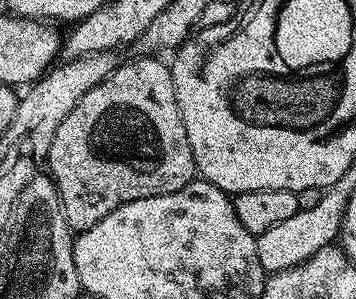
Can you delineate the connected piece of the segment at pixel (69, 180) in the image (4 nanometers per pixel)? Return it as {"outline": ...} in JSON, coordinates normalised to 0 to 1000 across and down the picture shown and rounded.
{"outline":[[[444,187],[399,191],[410,194],[376,194],[368,207],[346,204],[295,268],[281,281],[270,281],[270,294],[236,308],[236,321],[225,321],[213,361],[202,361],[202,375],[191,375],[191,388],[180,388],[169,428],[157,428],[157,455],[146,455],[146,495],[135,495],[124,542],[126,552],[140,552],[135,579],[169,642],[180,722],[185,726],[185,746],[197,753],[199,773],[228,776],[258,763],[258,749],[292,736],[292,722],[303,722],[303,709],[315,709],[371,669],[494,642],[525,622],[531,609],[548,605],[551,572],[545,565],[545,525],[539,522],[539,482],[528,482],[528,441],[517,441],[517,401],[506,388],[506,361],[494,348],[494,308],[478,264],[475,217],[463,204],[455,211],[444,197],[452,191]]]}

